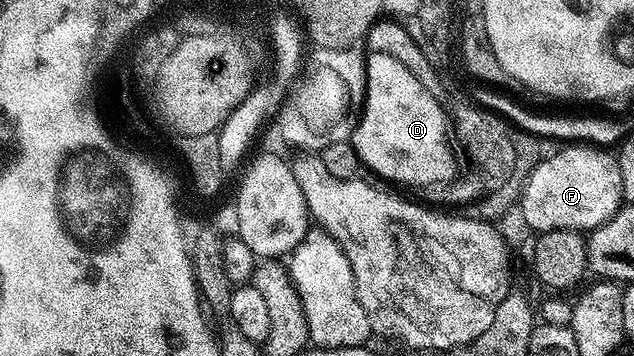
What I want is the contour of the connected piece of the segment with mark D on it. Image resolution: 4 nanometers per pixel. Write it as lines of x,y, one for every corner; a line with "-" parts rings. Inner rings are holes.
374,52
367,57
362,111
360,125
355,125
350,137
361,165
392,184
450,184
457,179
456,156
448,145
450,120
445,105
438,103
430,90
390,54

